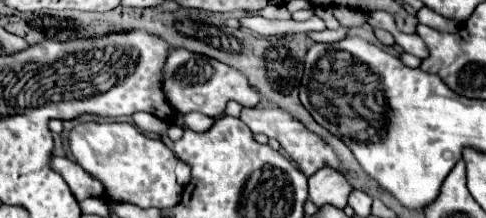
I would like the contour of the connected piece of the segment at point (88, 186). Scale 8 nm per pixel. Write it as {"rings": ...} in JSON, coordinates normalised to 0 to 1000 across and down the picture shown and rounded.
{"rings":[[[105,720],[105,757],[113,784],[126,794],[126,812],[138,830],[142,867],[150,876],[158,922],[183,913],[183,904],[204,904],[216,913],[216,858],[208,830],[191,821],[163,748],[138,729],[138,720]]]}

